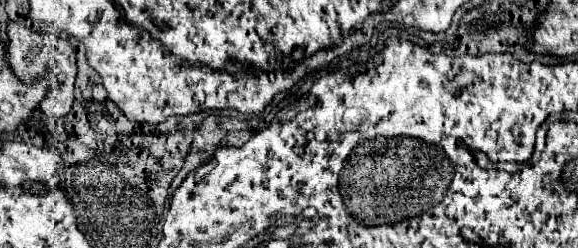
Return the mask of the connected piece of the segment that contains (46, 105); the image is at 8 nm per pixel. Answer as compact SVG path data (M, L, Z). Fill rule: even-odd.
M63 83L61 93L59 87L51 87L51 91L47 91L39 107L49 119L59 119L71 111L71 103L73 103L73 85Z

